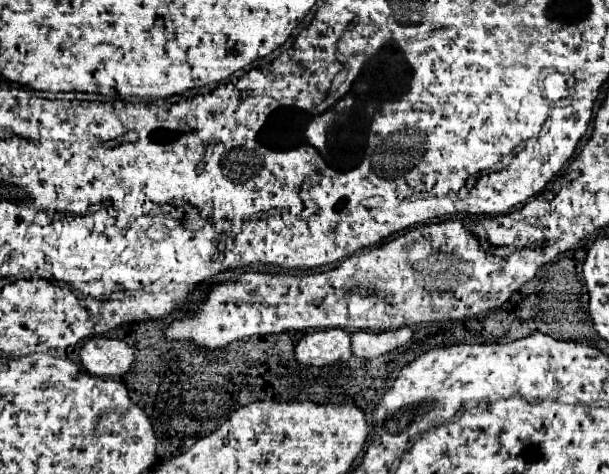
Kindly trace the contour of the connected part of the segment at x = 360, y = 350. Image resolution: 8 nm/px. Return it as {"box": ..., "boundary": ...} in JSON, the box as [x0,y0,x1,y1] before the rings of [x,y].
{"box":[352,328,412,358],"boundary":[[[398,328],[390,332],[354,332],[352,354],[356,358],[378,358],[392,350],[402,348],[412,338],[410,328]]]}

